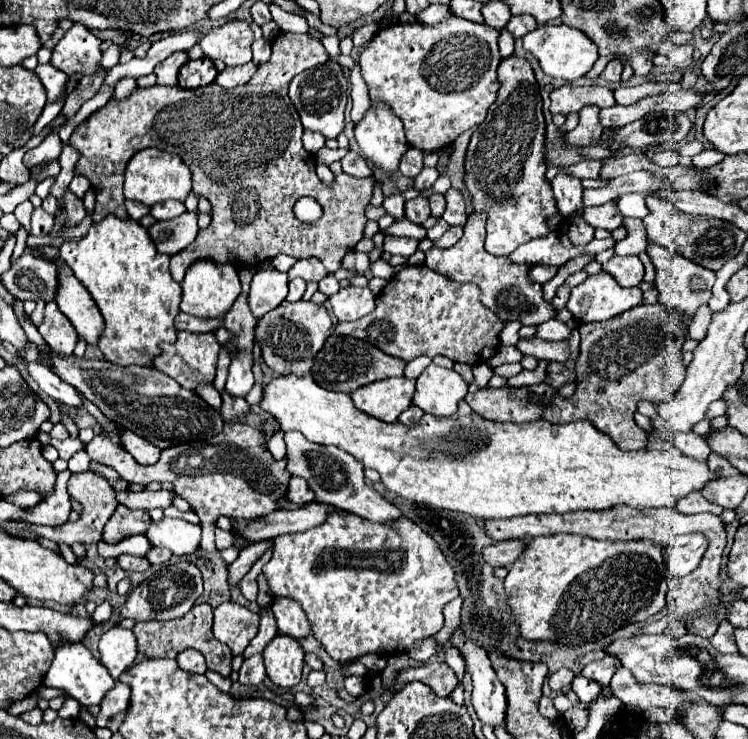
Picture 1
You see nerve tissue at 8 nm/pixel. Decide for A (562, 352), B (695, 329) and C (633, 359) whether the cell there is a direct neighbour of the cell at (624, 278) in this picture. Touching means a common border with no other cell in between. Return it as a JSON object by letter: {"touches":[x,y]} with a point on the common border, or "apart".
{"A":"apart","B":"apart","C":"apart"}

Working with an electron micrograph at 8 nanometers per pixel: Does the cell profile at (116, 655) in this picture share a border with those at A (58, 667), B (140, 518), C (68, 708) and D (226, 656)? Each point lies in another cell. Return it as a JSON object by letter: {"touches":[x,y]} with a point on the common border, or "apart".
{"A":{"touches":[107,669]},"B":"apart","C":"apart","D":{"touches":[136,640]}}

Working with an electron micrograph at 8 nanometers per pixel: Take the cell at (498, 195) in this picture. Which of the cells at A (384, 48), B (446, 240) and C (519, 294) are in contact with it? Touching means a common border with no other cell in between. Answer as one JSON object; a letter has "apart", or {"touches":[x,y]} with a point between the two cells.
{"A":{"touches":[496,94]},"B":"apart","C":{"touches":[484,235]}}

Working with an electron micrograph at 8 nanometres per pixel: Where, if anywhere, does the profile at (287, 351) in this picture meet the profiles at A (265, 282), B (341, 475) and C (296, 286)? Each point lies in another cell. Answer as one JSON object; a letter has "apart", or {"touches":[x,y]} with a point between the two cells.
{"A":{"touches":[271,309]},"B":"apart","C":{"touches":[294,300]}}

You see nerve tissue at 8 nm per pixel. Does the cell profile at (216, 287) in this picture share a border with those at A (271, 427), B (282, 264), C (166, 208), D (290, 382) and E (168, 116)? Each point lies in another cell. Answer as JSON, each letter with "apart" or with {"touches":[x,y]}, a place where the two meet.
{"A":"apart","B":"apart","C":"apart","D":"apart","E":{"touches":[211,260]}}

